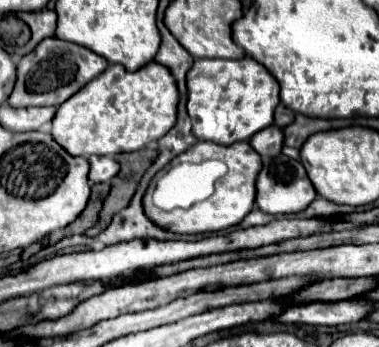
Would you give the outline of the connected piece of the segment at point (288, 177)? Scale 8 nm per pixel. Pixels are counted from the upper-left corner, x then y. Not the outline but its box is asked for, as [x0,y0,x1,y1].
[256,155,316,215]

